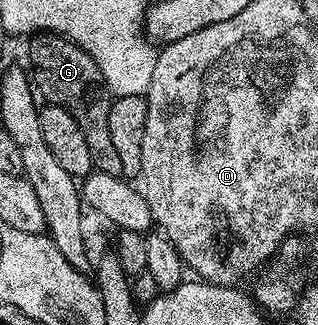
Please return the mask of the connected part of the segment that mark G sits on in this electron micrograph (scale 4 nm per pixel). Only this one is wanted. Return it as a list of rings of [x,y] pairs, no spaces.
[[[43,34],[33,41],[31,52],[31,80],[36,93],[48,105],[65,108],[79,123],[88,141],[93,168],[104,174],[116,175],[121,171],[121,160],[109,131],[109,110],[113,96],[104,80],[100,66],[87,52],[62,35]]]

